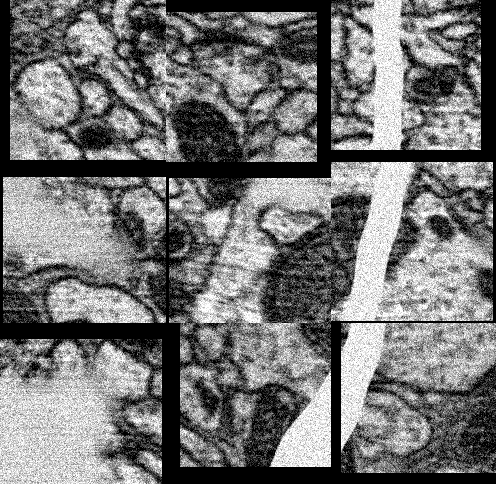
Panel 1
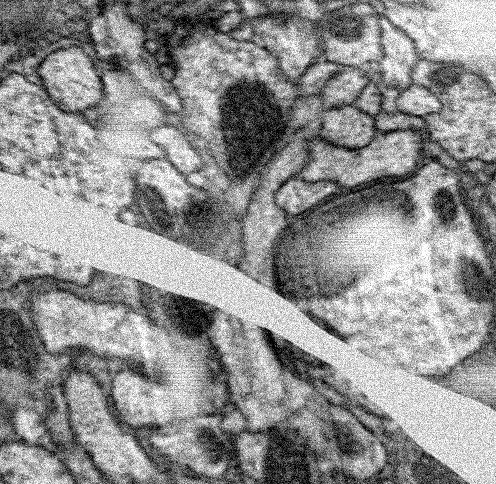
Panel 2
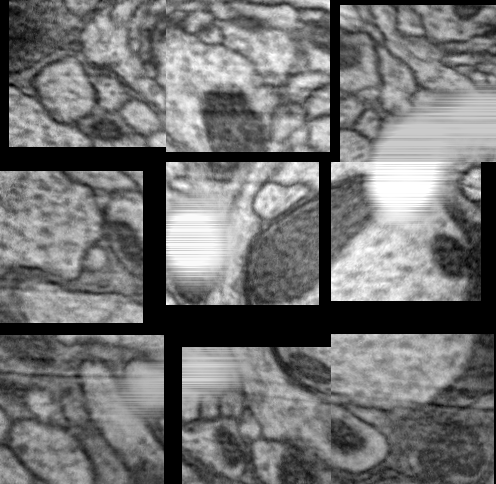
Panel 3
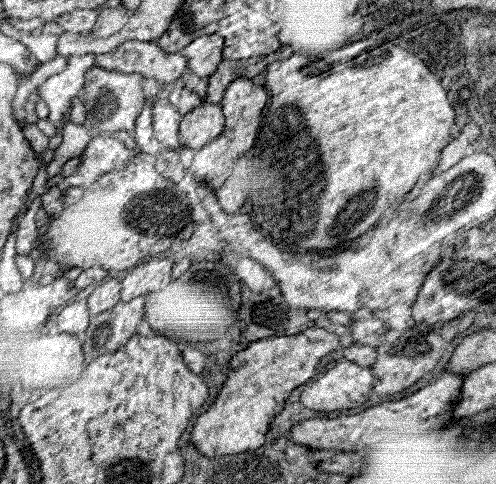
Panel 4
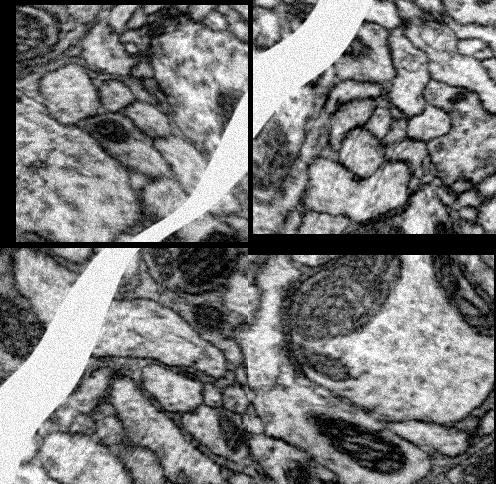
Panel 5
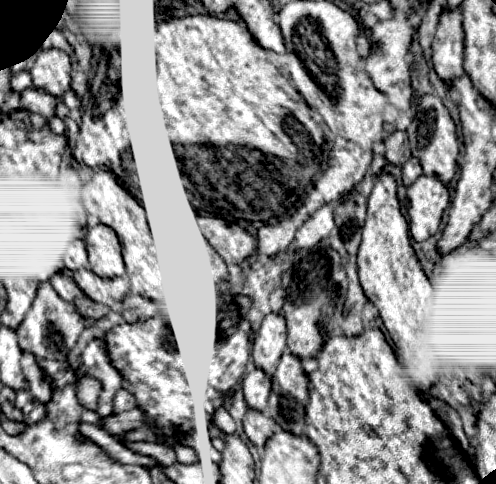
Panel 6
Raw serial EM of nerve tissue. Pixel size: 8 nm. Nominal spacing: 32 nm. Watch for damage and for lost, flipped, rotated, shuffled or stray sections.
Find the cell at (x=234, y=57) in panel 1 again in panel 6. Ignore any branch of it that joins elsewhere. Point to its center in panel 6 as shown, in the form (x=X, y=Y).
(x=94, y=357)

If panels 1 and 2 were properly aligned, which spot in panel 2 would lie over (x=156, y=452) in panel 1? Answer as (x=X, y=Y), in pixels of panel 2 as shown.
(x=182, y=470)

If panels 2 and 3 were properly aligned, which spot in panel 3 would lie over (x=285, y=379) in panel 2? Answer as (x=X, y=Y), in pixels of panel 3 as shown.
(x=294, y=391)

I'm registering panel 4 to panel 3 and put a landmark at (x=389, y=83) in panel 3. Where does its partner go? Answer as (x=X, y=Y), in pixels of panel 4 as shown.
(x=143, y=66)

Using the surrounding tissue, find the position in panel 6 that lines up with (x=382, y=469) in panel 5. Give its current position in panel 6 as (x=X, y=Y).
(x=316, y=23)

